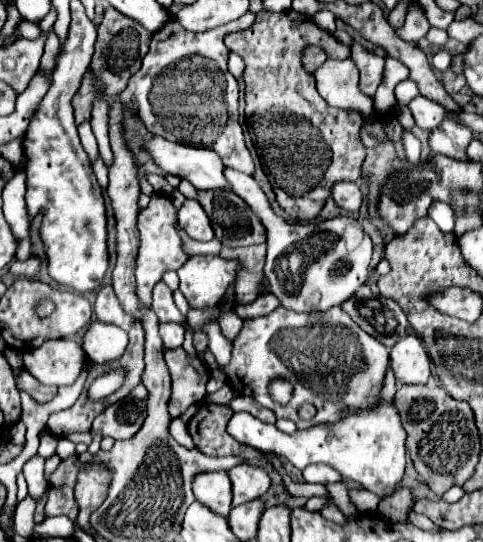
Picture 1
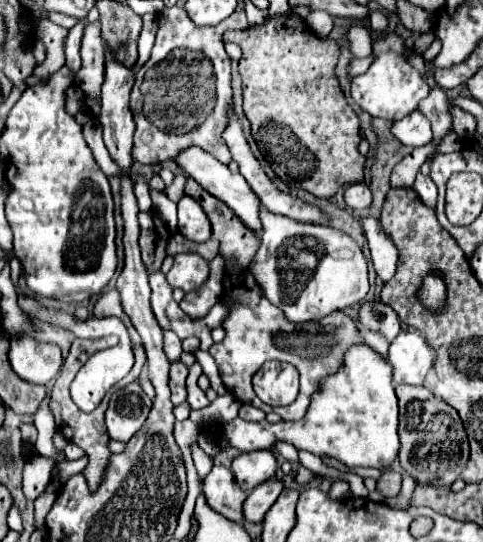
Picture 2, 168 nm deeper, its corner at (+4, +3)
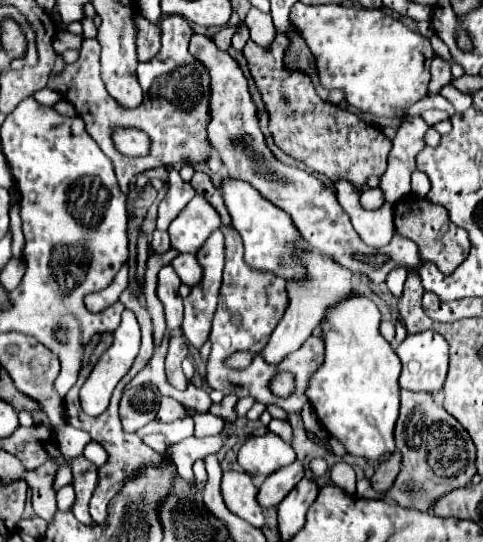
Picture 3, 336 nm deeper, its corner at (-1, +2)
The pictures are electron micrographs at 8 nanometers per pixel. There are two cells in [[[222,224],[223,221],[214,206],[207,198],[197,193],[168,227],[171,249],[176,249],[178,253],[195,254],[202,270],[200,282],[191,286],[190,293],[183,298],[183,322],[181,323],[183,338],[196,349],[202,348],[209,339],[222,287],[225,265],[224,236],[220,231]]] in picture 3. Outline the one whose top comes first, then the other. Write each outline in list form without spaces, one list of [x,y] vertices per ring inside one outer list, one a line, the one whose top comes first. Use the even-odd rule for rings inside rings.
[[[196,194],[168,227],[171,249],[178,253],[195,254],[212,231],[223,224],[218,211],[207,198]]]
[[[220,229],[212,231],[209,238],[195,253],[197,263],[200,264],[202,275],[200,282],[195,286],[191,286],[190,293],[183,298],[183,322],[181,329],[183,338],[194,348],[202,348],[202,345],[208,341],[213,316],[216,311],[220,296],[220,289],[223,282],[223,269],[225,265],[225,244],[224,236]]]

